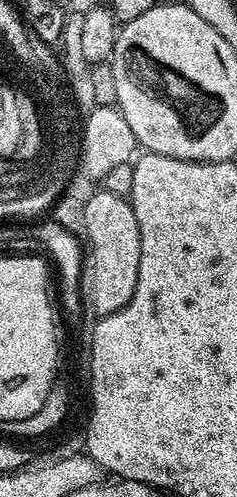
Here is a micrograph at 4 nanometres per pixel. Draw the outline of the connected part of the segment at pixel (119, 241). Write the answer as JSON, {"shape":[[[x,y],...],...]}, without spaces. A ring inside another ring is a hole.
{"shape":[[[104,188],[94,189],[92,196],[87,200],[85,215],[87,232],[83,238],[87,249],[84,251],[85,263],[81,273],[81,300],[88,309],[90,306],[94,310],[97,318],[102,318],[111,312],[119,312],[119,308],[123,308],[135,292],[135,284],[139,280],[139,224],[135,220],[132,201]]]}

